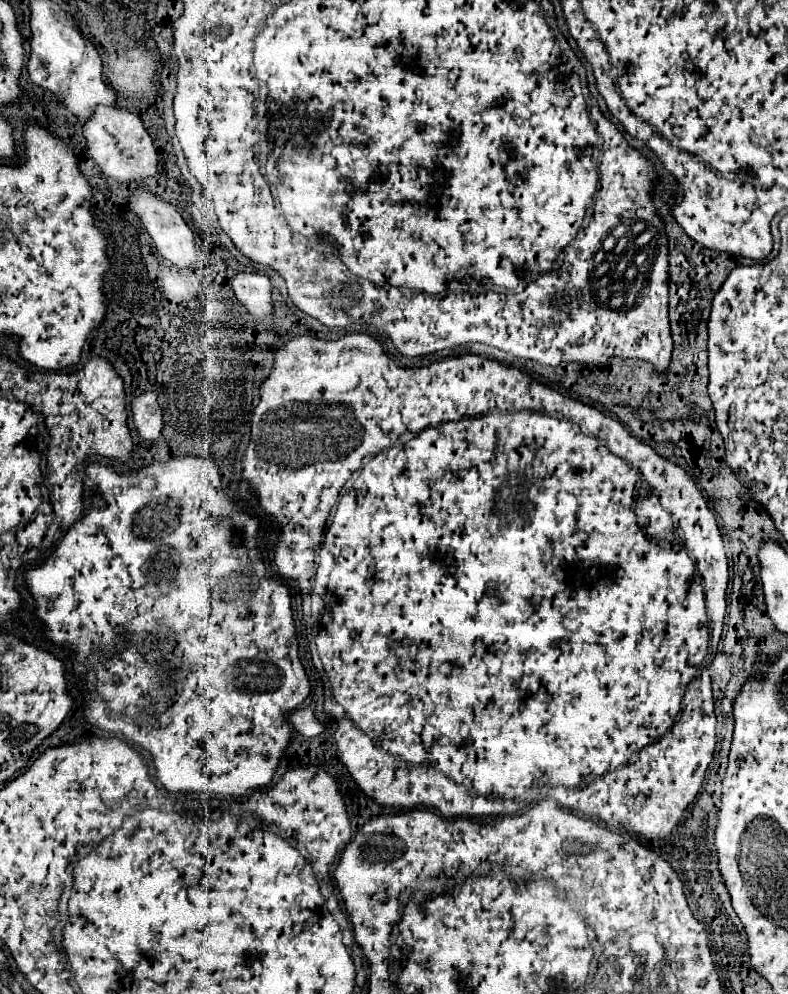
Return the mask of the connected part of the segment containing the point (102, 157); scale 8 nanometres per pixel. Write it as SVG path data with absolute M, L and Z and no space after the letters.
M97 106L93 118L83 122L87 154L97 162L103 174L119 182L143 182L157 172L157 152L139 116L119 106Z

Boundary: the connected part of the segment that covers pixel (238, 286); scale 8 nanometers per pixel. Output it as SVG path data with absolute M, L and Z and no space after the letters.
M237 272L231 282L235 296L259 324L271 328L271 282L263 272Z

